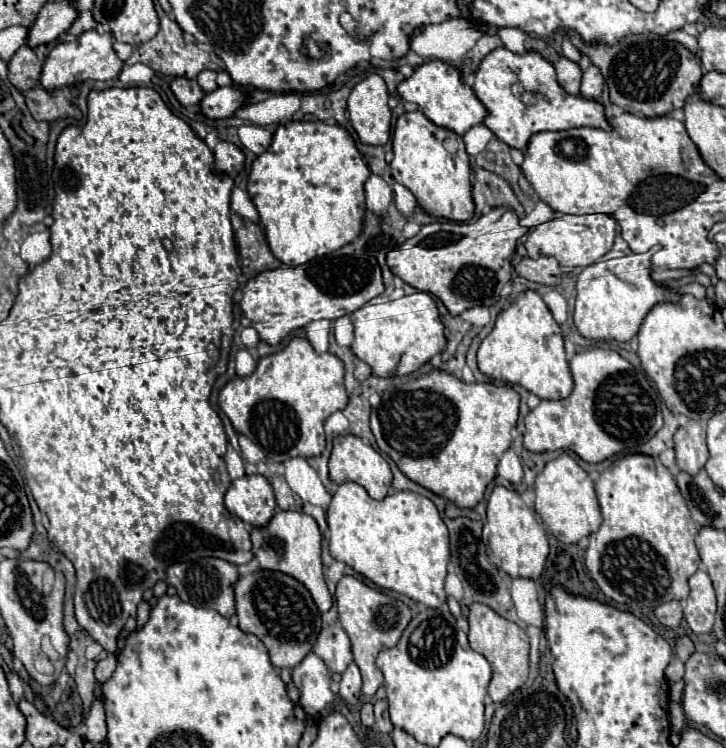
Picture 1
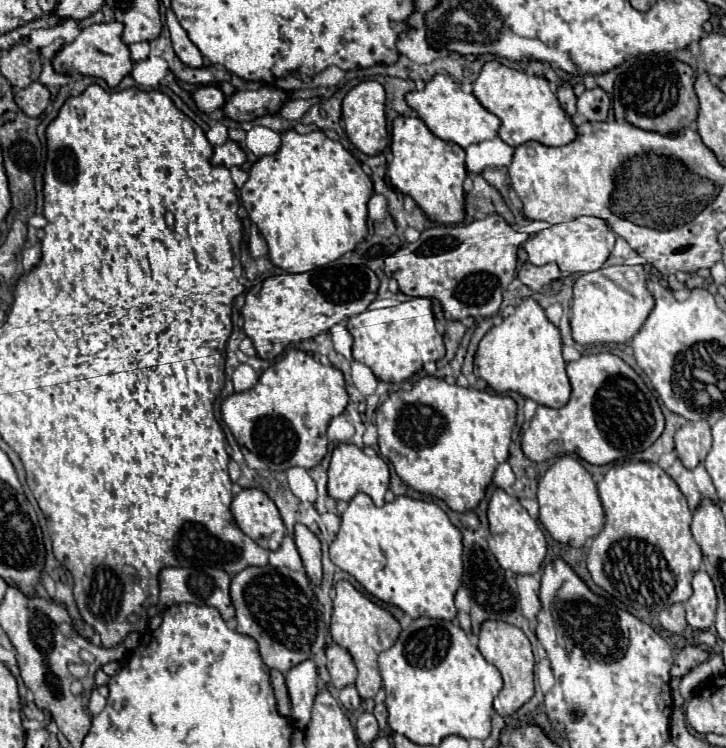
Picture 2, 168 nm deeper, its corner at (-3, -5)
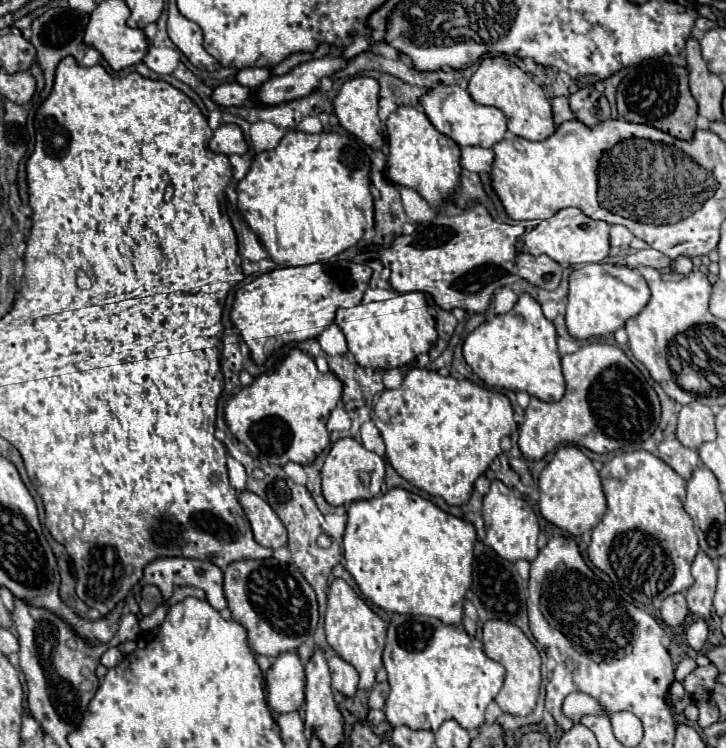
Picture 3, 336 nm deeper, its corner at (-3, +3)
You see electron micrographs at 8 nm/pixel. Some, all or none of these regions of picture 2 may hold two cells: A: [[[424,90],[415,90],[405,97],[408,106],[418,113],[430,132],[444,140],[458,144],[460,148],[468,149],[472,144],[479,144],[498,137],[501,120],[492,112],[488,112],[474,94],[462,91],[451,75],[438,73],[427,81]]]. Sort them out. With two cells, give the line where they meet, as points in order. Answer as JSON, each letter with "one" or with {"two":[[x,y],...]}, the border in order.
{"A":"one"}

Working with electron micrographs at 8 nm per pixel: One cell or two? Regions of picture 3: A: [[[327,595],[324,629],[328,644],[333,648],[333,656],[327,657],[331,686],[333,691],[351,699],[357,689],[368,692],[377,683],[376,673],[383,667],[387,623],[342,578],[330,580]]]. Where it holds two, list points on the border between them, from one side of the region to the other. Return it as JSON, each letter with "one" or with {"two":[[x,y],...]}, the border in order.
{"A":{"two":[[333,653],[335,652],[343,657],[356,670],[358,675],[357,688]]}}

